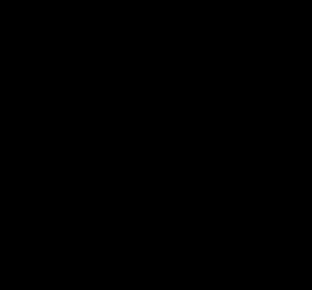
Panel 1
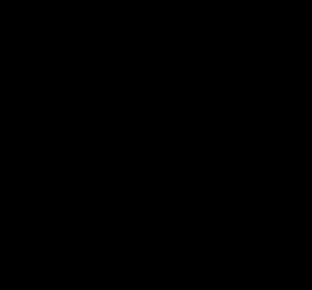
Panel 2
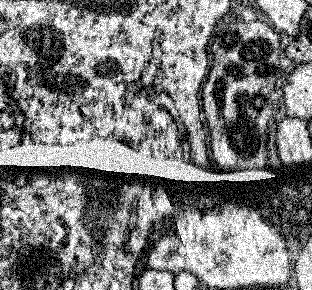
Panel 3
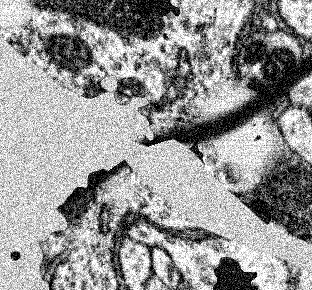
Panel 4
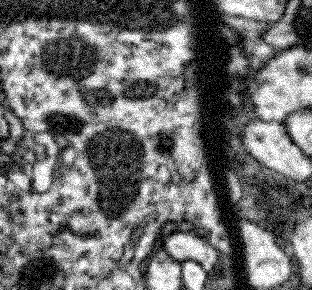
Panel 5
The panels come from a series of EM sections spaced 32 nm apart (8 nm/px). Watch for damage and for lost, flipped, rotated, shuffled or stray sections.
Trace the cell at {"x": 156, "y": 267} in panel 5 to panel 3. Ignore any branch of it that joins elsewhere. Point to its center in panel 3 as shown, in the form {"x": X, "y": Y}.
{"x": 158, "y": 289}

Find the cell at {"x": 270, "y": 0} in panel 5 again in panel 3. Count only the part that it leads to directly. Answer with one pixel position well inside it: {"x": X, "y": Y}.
{"x": 286, "y": 10}

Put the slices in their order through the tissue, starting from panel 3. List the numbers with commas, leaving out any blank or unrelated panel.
3, 4, 5

